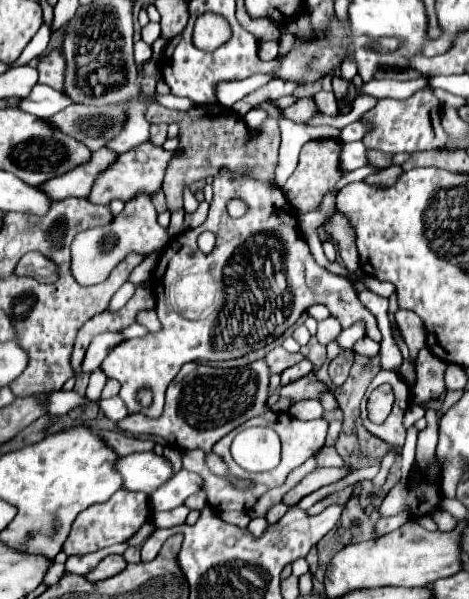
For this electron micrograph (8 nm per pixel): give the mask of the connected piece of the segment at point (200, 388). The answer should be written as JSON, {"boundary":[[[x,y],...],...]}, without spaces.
{"boundary":[[[256,360],[242,368],[214,368],[206,364],[186,364],[168,386],[166,404],[160,418],[128,414],[124,420],[118,422],[118,428],[128,434],[160,436],[172,448],[178,450],[212,448],[228,432],[232,432],[246,420],[266,412],[268,378],[270,372],[264,360]]]}

